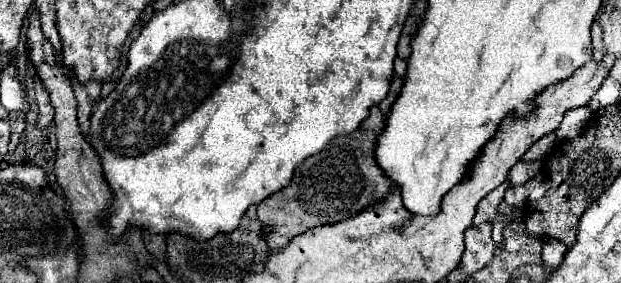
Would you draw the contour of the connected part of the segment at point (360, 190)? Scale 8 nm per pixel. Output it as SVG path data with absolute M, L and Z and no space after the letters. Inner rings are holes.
M373 106L369 118L365 118L355 132L331 140L327 148L315 156L309 156L301 166L295 168L289 186L259 204L257 218L265 224L271 252L285 248L285 244L309 228L347 220L387 198L391 184L375 162L375 140L383 126L385 116L381 116L381 110Z

